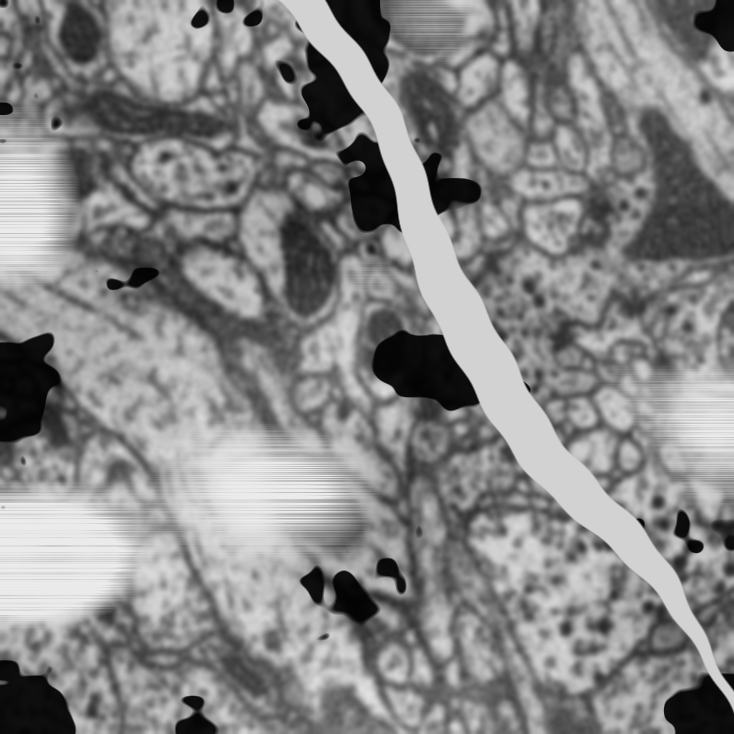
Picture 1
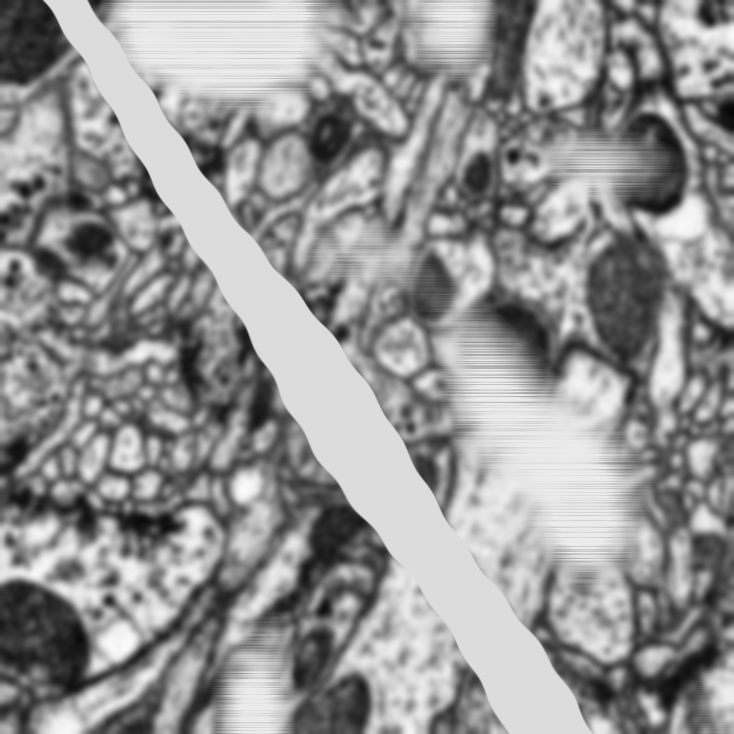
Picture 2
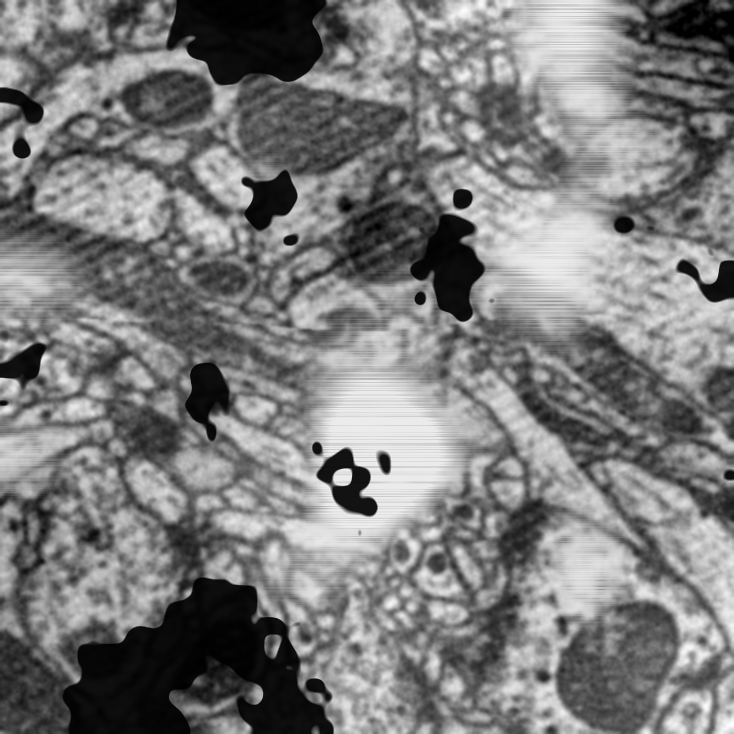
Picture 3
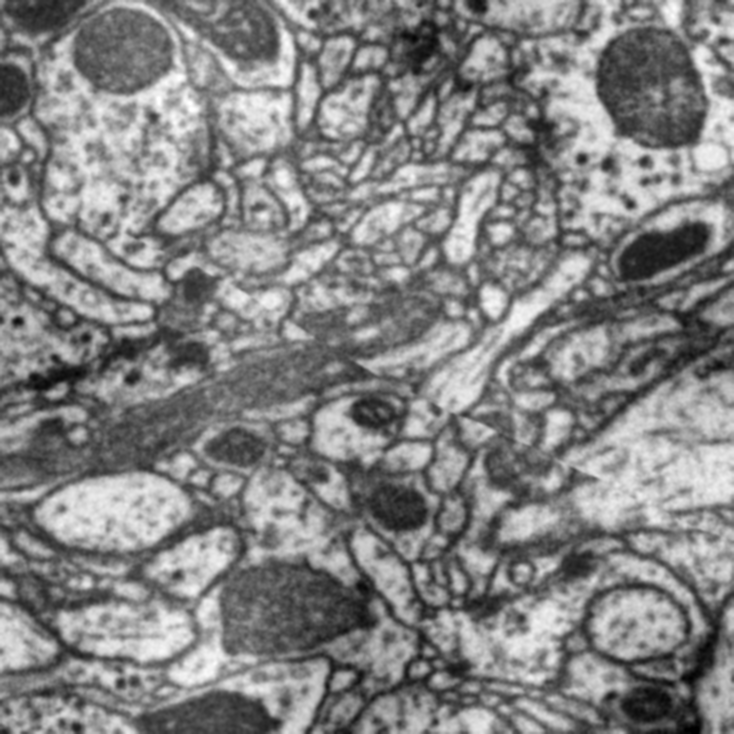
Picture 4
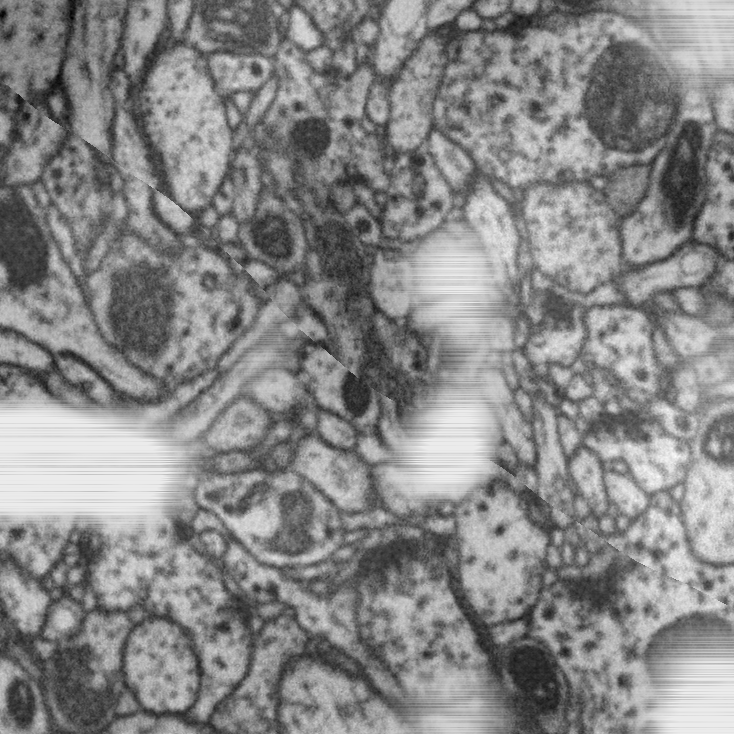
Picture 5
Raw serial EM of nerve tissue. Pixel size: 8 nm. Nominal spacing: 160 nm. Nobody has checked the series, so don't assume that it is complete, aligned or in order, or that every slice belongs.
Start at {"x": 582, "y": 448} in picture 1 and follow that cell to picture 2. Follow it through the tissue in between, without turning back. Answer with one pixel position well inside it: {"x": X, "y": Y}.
{"x": 145, "y": 485}

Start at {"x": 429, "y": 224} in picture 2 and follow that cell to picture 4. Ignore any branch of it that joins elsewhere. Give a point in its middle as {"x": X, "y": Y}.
{"x": 324, "y": 476}

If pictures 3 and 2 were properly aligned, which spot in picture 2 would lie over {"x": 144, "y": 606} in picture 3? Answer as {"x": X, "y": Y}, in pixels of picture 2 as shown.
{"x": 114, "y": 154}

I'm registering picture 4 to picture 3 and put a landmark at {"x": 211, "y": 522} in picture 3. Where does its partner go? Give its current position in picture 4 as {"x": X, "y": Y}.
{"x": 223, "y": 189}

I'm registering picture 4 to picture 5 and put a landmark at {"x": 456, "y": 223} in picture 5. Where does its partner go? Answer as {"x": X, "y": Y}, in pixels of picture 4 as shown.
{"x": 229, "y": 237}

